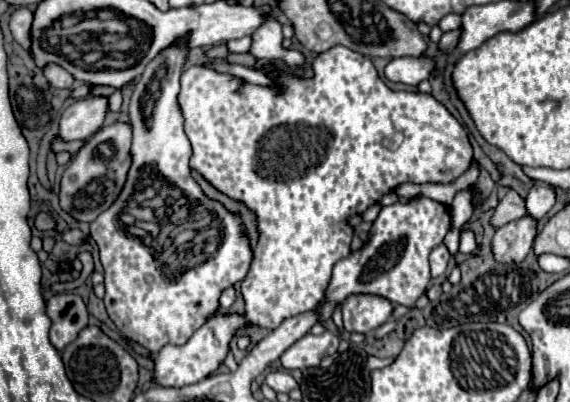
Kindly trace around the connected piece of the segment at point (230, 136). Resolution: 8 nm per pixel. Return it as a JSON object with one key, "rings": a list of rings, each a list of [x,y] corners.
{"rings":[[[333,46],[325,52],[321,52],[315,60],[313,60],[313,76],[311,78],[299,78],[293,72],[287,70],[279,70],[273,64],[263,66],[267,78],[273,80],[273,86],[257,86],[251,84],[247,80],[239,80],[233,74],[221,74],[215,72],[213,68],[205,68],[205,66],[191,66],[189,70],[183,72],[181,76],[181,92],[179,92],[179,108],[183,112],[185,118],[185,134],[191,142],[193,154],[191,154],[191,170],[199,172],[215,190],[219,190],[221,194],[243,202],[257,218],[257,232],[259,232],[259,240],[255,244],[255,252],[253,252],[253,260],[251,260],[251,268],[245,276],[245,280],[241,282],[241,294],[245,300],[245,312],[243,314],[223,314],[223,312],[215,312],[191,338],[187,344],[183,346],[173,346],[167,344],[157,356],[155,356],[155,382],[159,386],[187,386],[187,384],[195,384],[205,380],[207,376],[211,376],[219,364],[225,360],[227,352],[229,352],[229,344],[231,338],[235,336],[237,330],[249,328],[249,326],[259,326],[259,328],[277,328],[285,318],[297,316],[301,312],[313,310],[321,300],[323,300],[323,292],[329,284],[331,278],[331,268],[337,260],[343,260],[345,256],[349,256],[351,252],[351,240],[353,240],[353,226],[347,222],[353,214],[361,214],[365,212],[369,206],[377,204],[387,192],[393,192],[397,186],[401,184],[427,184],[427,182],[437,182],[437,184],[451,184],[455,182],[463,172],[469,170],[471,162],[473,162],[473,148],[471,142],[467,138],[465,128],[459,124],[457,118],[453,118],[449,114],[449,110],[439,104],[431,94],[419,94],[419,92],[393,92],[385,86],[385,82],[377,76],[377,70],[373,66],[373,62],[365,56],[361,56],[359,52],[353,52],[351,48],[345,46]]]}

